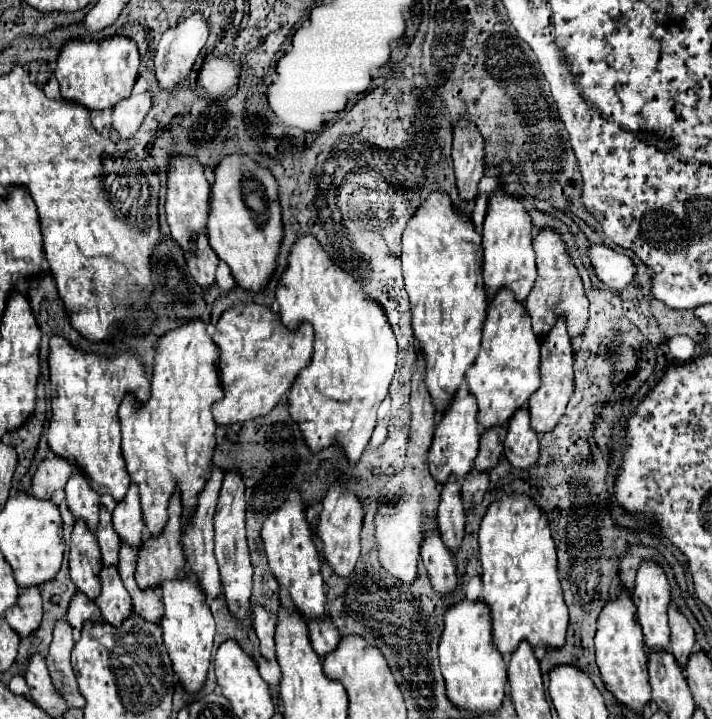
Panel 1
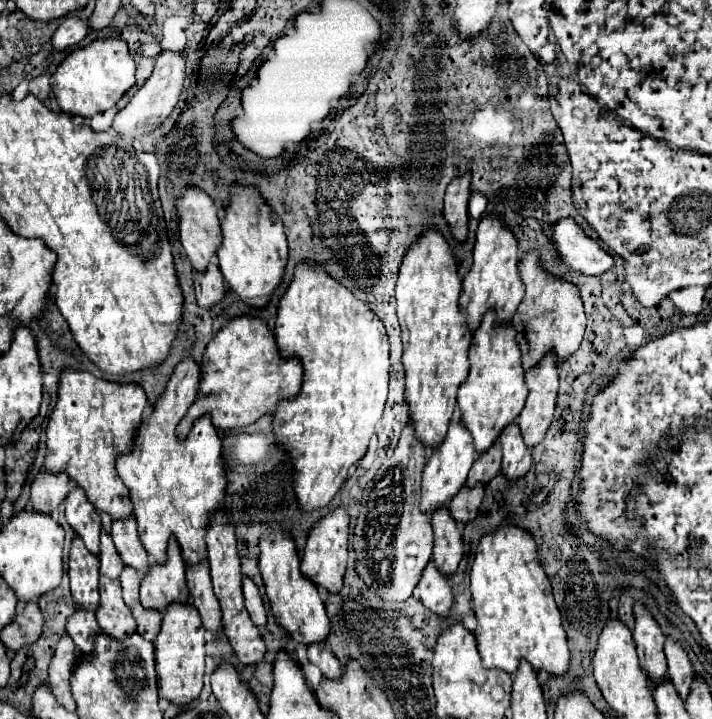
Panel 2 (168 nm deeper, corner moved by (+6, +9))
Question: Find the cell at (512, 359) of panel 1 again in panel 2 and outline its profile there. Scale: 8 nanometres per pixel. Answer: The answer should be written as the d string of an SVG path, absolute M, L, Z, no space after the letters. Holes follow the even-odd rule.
M488 312L476 330L470 346L470 376L458 390L460 422L474 438L474 448L478 454L488 450L502 430L510 426L526 402L526 382L524 368L520 360L520 348L516 344L516 330L510 324L498 324L494 312Z

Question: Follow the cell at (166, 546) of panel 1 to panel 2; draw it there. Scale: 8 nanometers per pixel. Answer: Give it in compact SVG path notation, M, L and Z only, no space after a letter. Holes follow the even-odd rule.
M176 540L168 544L168 562L164 566L152 566L140 586L142 606L148 610L164 612L170 604L186 604L186 564L182 560Z

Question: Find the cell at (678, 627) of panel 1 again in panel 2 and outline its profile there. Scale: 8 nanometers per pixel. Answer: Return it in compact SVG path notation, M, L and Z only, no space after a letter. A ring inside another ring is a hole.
M666 638L664 654L666 654L666 660L668 660L668 676L670 676L670 682L674 684L678 696L682 700L686 700L688 694L690 694L690 686L694 682L692 664L690 664L684 648L678 642L674 642L672 638Z

